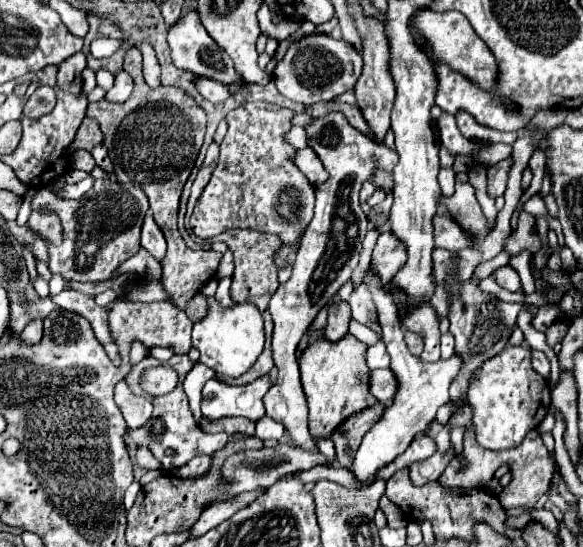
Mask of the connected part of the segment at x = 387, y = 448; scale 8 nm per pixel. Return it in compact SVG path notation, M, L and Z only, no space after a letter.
M366 271L364 283L368 285L368 289L374 297L374 303L376 303L376 311L378 311L380 327L382 327L382 341L386 343L388 355L392 359L390 369L396 377L398 389L396 389L392 405L384 409L384 417L380 417L378 423L364 435L362 445L352 459L352 465L348 467L348 471L354 473L354 477L358 481L358 489L368 487L376 479L378 469L392 463L398 455L402 455L408 449L408 445L412 443L412 439L418 433L424 433L428 423L434 421L438 407L442 407L444 403L450 401L448 387L462 367L462 359L458 355L452 355L446 361L440 359L436 363L422 363L420 357L414 357L404 343L404 331L402 331L402 325L398 319L398 309L392 301L392 295L386 293L384 287L378 285L378 277L374 275L374 271Z

